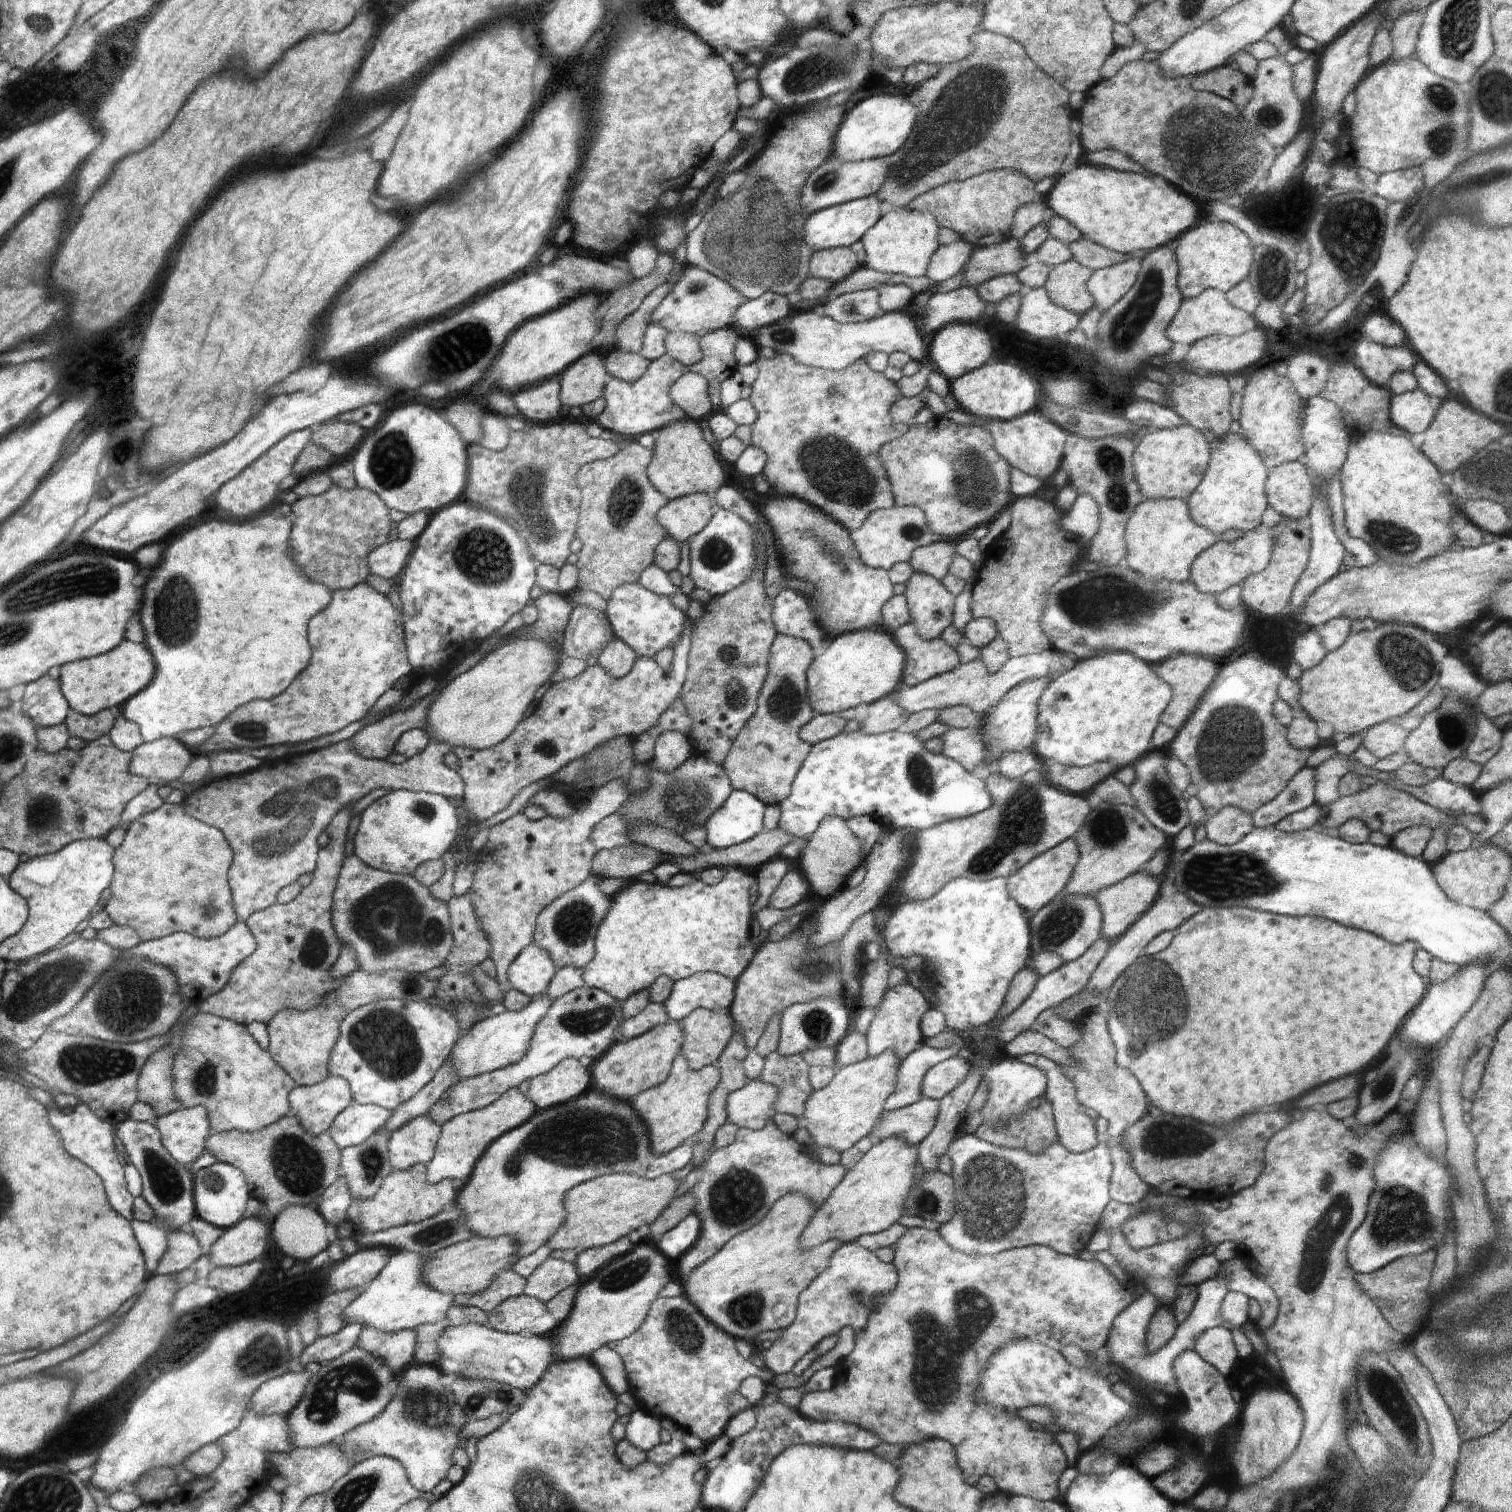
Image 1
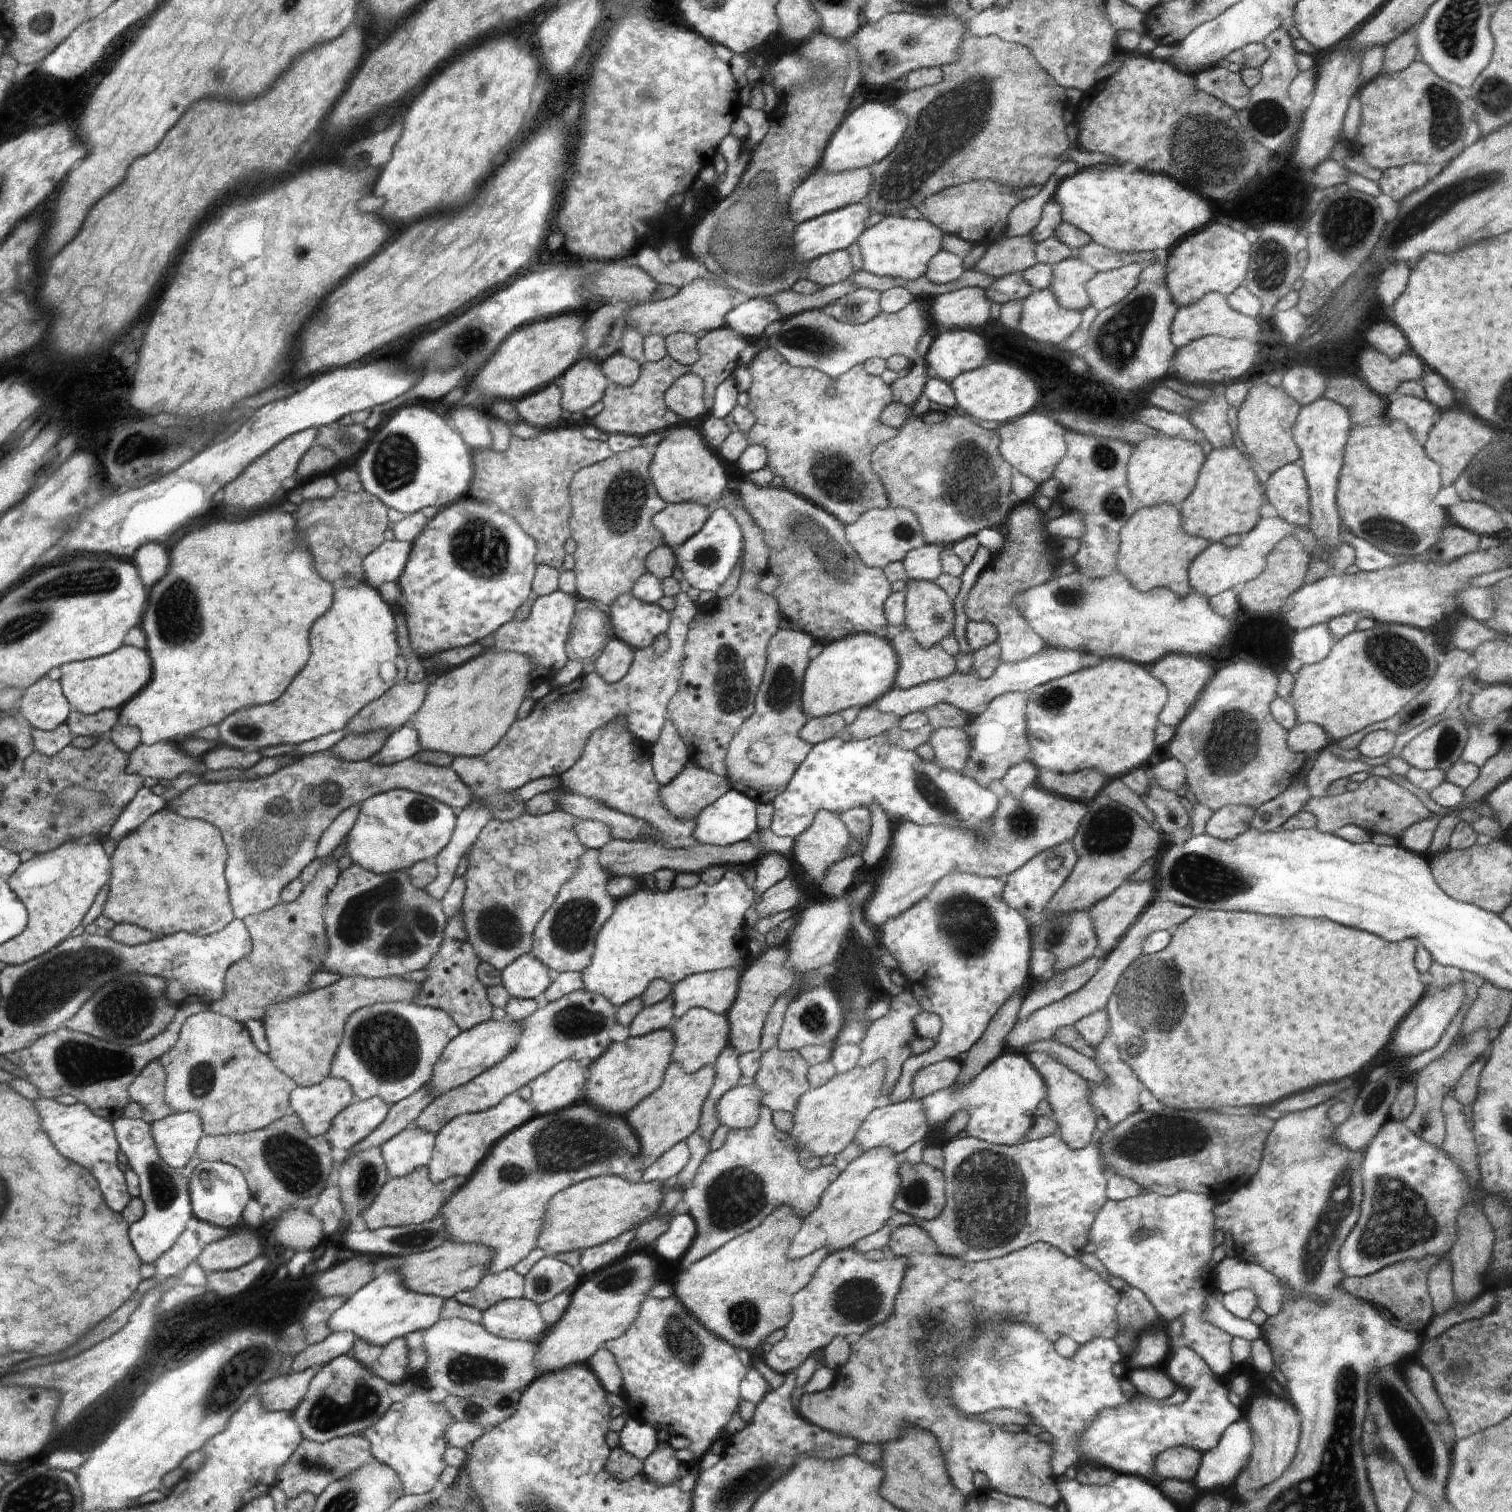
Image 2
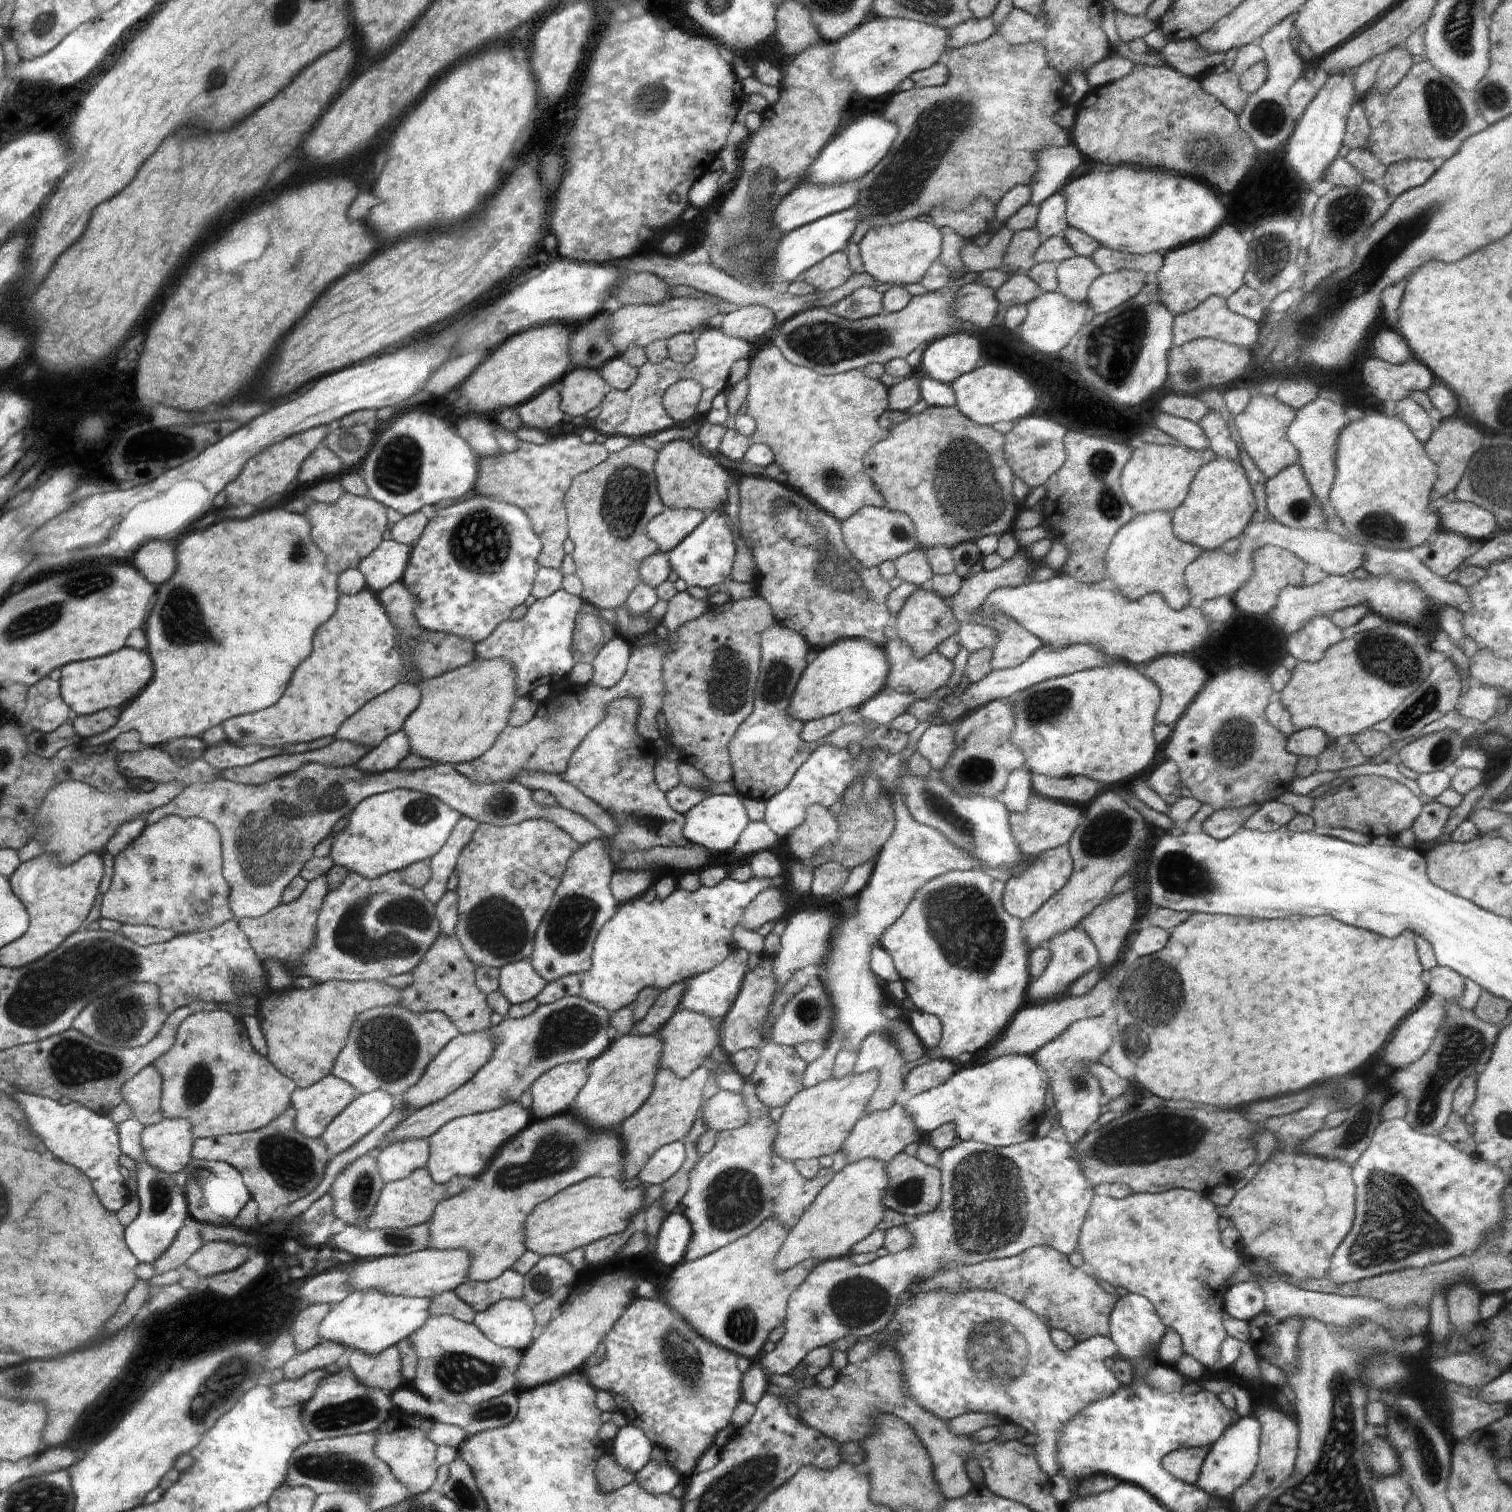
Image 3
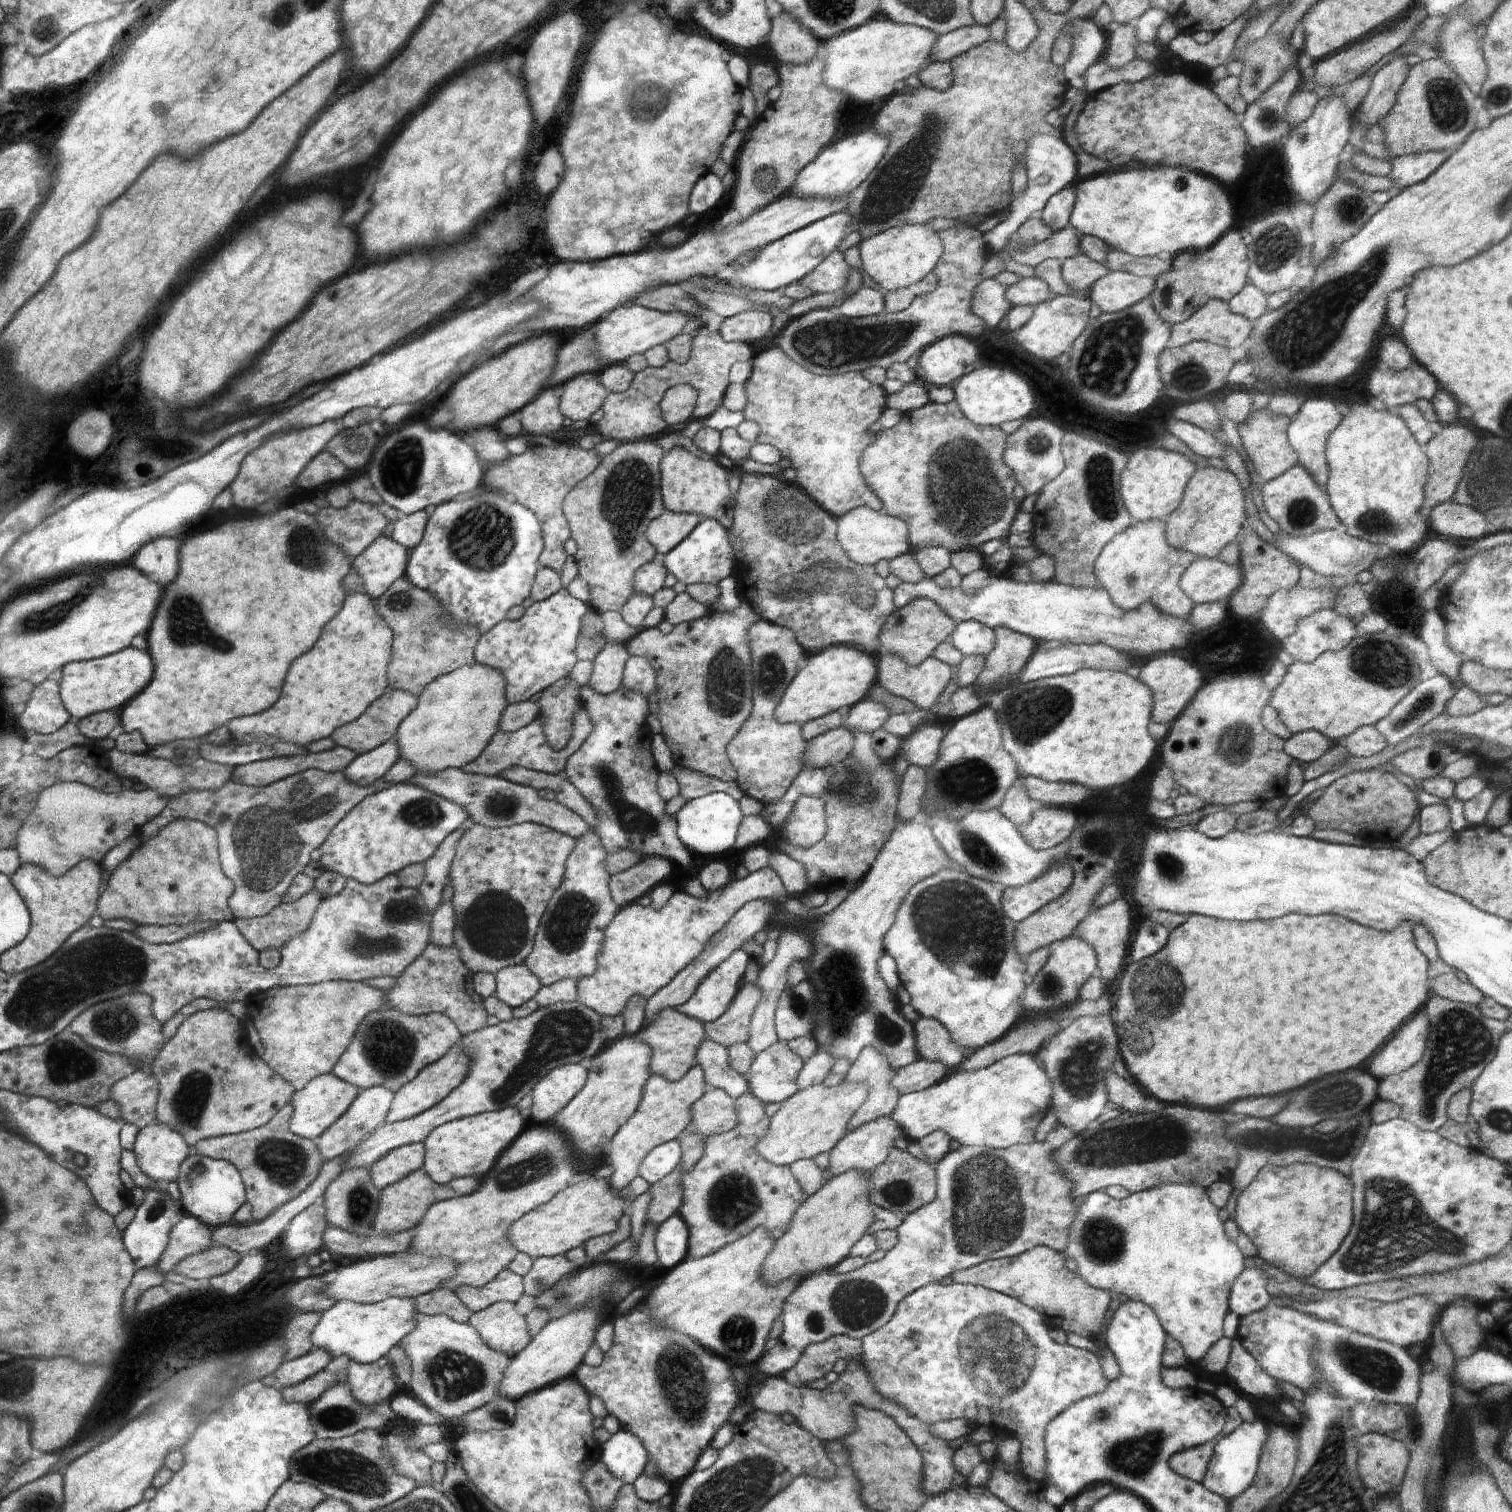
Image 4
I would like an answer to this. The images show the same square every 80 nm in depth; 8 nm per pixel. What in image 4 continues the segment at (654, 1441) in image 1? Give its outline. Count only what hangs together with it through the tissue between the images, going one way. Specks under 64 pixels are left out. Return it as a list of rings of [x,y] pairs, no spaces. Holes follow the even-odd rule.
[[[621,1428],[600,1446],[598,1459],[613,1475],[632,1485],[644,1473],[649,1454],[639,1436]]]

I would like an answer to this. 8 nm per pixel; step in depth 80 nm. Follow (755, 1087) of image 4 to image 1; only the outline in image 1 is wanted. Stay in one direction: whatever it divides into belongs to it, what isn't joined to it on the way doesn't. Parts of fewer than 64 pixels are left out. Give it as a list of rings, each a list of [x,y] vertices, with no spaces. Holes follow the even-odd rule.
[[[774,1051],[764,1058],[764,1064],[765,1069],[759,1076],[759,1079],[778,1087],[779,1095],[775,1100],[776,1112],[786,1112],[802,1120],[802,1116],[805,1113],[806,1101],[813,1091],[809,1081],[808,1064],[804,1062],[801,1055],[784,1056],[778,1051]]]

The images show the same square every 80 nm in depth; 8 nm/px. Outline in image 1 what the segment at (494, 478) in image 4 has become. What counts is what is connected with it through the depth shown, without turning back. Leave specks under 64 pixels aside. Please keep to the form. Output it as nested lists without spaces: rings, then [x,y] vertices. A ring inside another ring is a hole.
[[[526,421],[526,424],[525,429],[510,431],[508,444],[502,452],[488,450],[480,443],[469,446],[470,479],[463,499],[483,509],[498,510],[502,516],[516,520],[531,548],[532,556],[540,564],[552,565],[560,570],[570,556],[570,542],[574,540],[579,521],[581,488],[577,483],[577,472],[586,463],[614,456],[619,451],[618,443],[616,440],[588,436],[586,426],[580,422],[540,424]]]

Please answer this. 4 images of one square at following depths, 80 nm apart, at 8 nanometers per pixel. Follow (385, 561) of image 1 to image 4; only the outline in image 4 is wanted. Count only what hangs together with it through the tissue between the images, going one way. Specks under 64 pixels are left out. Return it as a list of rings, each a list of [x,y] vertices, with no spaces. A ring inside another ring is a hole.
[[[384,537],[372,543],[362,555],[352,561],[352,564],[356,564],[355,569],[363,578],[364,592],[372,599],[378,600],[396,579],[404,577],[404,570],[407,570],[406,562],[410,560],[404,545],[398,544],[394,539]]]

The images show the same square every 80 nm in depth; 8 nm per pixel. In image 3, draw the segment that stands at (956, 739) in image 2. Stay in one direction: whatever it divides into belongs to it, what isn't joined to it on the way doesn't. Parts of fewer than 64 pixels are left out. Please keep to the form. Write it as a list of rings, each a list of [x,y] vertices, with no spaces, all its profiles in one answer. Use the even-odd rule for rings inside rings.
[[[948,723],[930,725],[917,742],[917,749],[930,761],[932,771],[939,772],[957,749],[955,726]]]

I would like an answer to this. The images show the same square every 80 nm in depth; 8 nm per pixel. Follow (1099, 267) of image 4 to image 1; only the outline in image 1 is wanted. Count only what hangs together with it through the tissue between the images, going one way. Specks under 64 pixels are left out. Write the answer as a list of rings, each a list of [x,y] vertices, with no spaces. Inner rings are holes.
[[[1072,258],[1052,267],[1044,287],[1056,305],[1083,315],[1095,307],[1095,297],[1087,288],[1093,274],[1092,269]]]

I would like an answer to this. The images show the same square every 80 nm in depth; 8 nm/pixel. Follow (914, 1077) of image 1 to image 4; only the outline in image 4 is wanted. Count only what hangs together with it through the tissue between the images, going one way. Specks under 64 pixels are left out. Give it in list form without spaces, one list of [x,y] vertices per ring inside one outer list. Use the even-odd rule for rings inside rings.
[[[946,868],[938,871],[935,875],[930,875],[927,879],[916,883],[911,888],[909,894],[905,897],[897,912],[895,924],[887,932],[883,939],[883,944],[886,946],[886,952],[895,960],[897,966],[898,978],[908,990],[911,996],[911,1005],[914,1010],[922,1017],[932,1017],[938,1020],[940,1024],[945,1026],[945,1029],[951,1034],[952,1042],[964,1048],[979,1048],[986,1047],[987,1044],[994,1043],[995,1040],[1002,1038],[1011,1030],[1012,1027],[1020,1019],[1021,1000],[1027,990],[1024,984],[1024,970],[1026,964],[1020,960],[1020,953],[1017,951],[1013,943],[1013,937],[1016,932],[1016,922],[1005,916],[1003,912],[1002,896],[1004,891],[998,888],[994,881],[982,880],[980,877],[972,876],[960,868]]]

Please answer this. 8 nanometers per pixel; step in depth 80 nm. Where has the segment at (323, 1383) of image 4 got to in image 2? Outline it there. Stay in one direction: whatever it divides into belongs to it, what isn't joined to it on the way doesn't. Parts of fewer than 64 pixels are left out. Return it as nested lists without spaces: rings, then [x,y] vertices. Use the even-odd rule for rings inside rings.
[[[312,1367],[299,1373],[278,1374],[259,1386],[257,1396],[260,1404],[272,1412],[294,1412],[306,1398],[308,1387],[315,1374],[316,1371]]]

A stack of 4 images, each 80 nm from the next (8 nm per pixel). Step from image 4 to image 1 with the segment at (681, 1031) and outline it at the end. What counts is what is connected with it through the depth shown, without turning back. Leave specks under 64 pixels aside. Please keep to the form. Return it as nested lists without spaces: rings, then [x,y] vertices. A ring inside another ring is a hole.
[[[697,1008],[680,1024],[686,1038],[680,1053],[687,1056],[692,1069],[716,1065],[735,1034],[735,1019],[729,1011]]]

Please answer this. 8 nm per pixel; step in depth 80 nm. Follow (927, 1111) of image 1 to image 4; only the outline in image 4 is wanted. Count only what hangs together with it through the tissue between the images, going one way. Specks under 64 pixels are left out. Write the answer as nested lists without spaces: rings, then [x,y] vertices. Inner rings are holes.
[[[892,1115],[881,1116],[870,1122],[861,1124],[852,1129],[846,1137],[840,1140],[840,1143],[829,1152],[829,1170],[834,1175],[850,1170],[852,1167],[861,1171],[870,1172],[877,1166],[880,1166],[888,1156],[889,1150],[894,1146],[896,1138],[906,1138],[903,1128],[892,1118]]]

